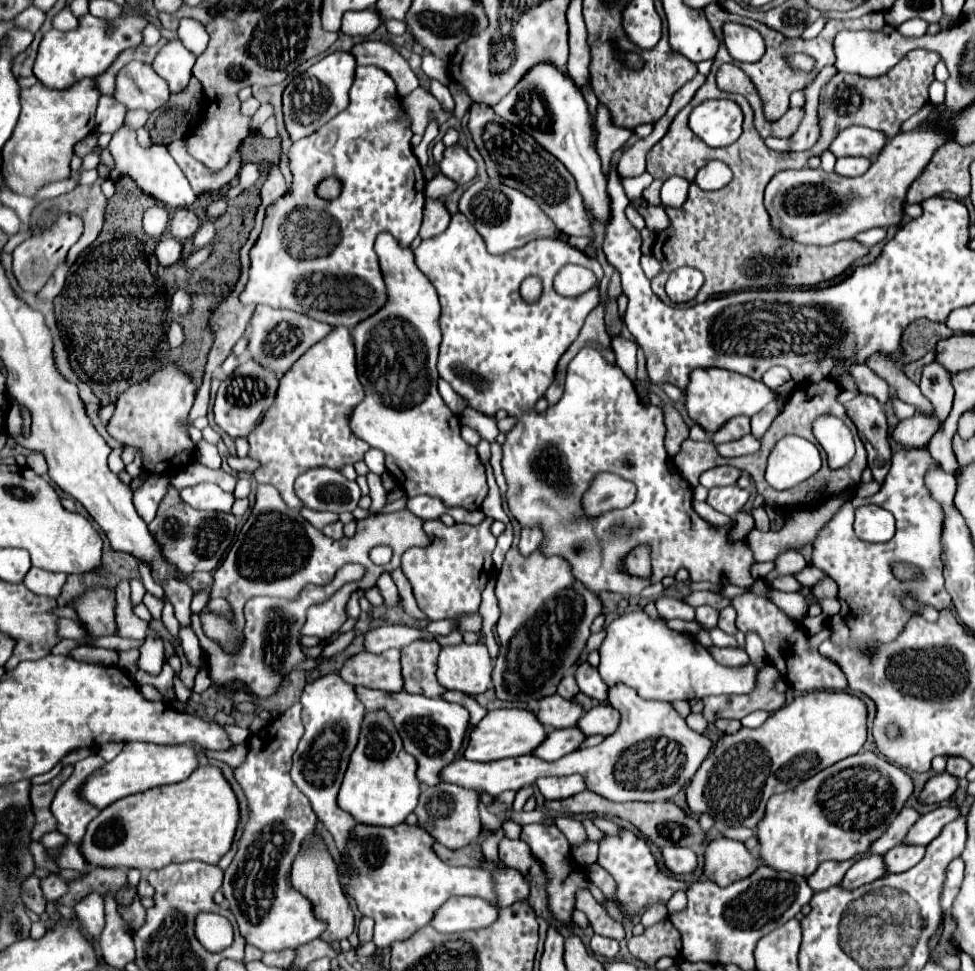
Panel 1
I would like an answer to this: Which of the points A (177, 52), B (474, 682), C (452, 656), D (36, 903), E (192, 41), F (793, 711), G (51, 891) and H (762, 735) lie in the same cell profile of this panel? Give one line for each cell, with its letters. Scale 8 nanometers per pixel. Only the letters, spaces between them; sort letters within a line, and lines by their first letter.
A
B C
D
E
F H
G

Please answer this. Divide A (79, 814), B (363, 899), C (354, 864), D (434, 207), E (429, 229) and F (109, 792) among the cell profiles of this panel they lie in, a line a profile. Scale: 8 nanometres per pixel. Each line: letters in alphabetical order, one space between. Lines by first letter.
A
B C
D E
F

